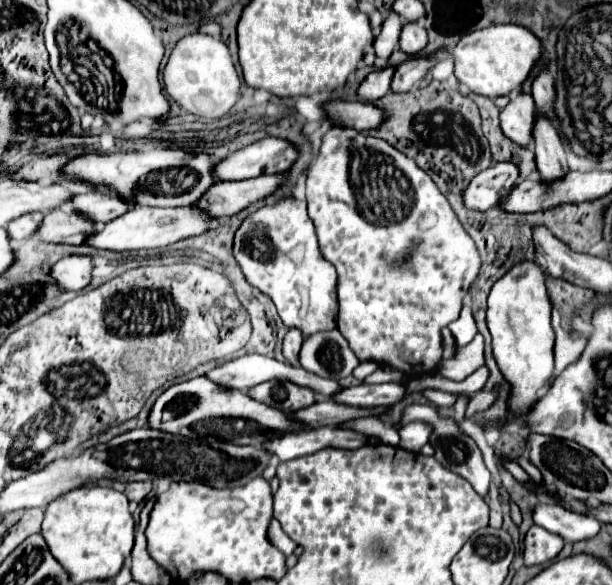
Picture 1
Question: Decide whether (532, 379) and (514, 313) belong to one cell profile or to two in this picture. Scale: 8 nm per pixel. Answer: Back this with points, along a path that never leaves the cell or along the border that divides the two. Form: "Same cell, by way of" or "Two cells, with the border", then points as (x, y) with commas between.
Same cell, by way of (534, 371)

